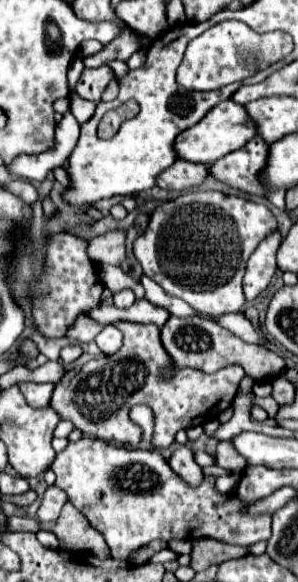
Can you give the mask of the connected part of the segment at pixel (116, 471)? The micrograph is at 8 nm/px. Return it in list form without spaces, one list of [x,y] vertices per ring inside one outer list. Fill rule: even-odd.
[[[83,437],[81,441],[77,443],[69,443],[61,453],[55,455],[53,463],[51,463],[51,469],[53,473],[57,475],[55,479],[55,485],[59,489],[63,489],[67,495],[69,495],[69,501],[75,503],[75,507],[79,507],[79,511],[83,511],[85,519],[91,523],[91,527],[95,527],[107,541],[109,549],[111,549],[111,557],[115,559],[127,559],[133,551],[149,545],[151,541],[155,539],[161,539],[161,541],[171,541],[171,539],[199,539],[199,537],[211,537],[215,541],[221,541],[221,543],[229,543],[229,545],[243,545],[243,547],[249,547],[257,541],[267,541],[271,537],[271,515],[247,515],[247,511],[243,511],[243,507],[249,507],[249,503],[243,503],[235,493],[219,493],[215,489],[215,477],[205,477],[203,483],[199,483],[199,487],[187,487],[187,483],[183,483],[183,479],[179,479],[179,475],[175,475],[175,471],[171,471],[169,463],[165,461],[165,457],[157,451],[157,449],[141,449],[141,447],[127,447],[127,445],[113,445],[113,443],[107,443],[103,439],[91,439],[91,437]]]

